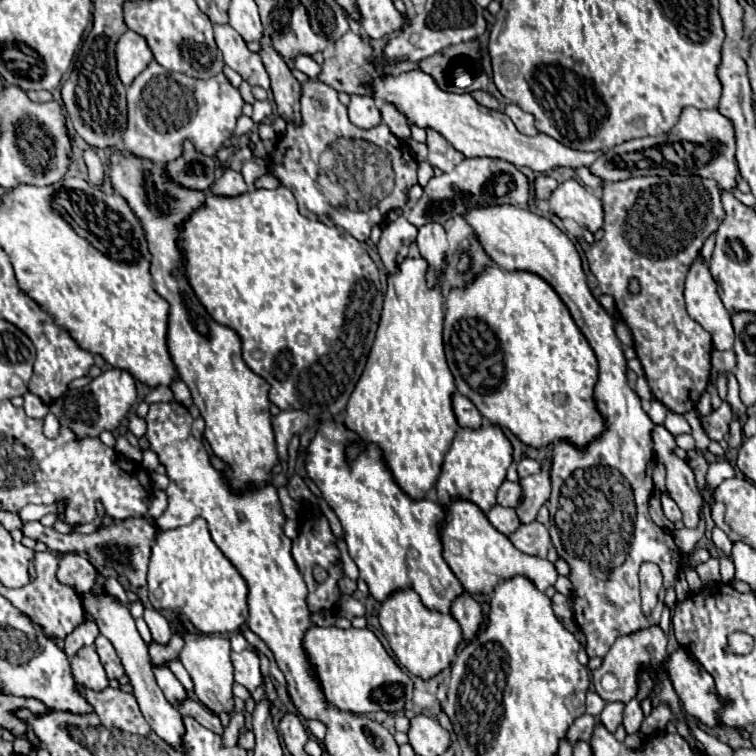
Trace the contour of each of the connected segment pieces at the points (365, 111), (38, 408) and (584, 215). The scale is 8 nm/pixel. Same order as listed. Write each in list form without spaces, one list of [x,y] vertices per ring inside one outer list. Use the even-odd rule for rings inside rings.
[[[354,94],[352,100],[350,100],[348,116],[350,116],[350,122],[354,126],[364,128],[364,130],[370,130],[370,128],[378,126],[380,120],[382,120],[380,110],[374,104],[374,98],[370,98],[370,96],[358,96],[358,94]]]
[[[26,392],[24,394],[24,412],[32,418],[44,418],[48,414],[48,406],[38,396]]]
[[[566,180],[556,188],[550,198],[550,208],[560,218],[572,218],[582,228],[588,228],[592,234],[602,228],[602,200],[580,186],[576,180]]]

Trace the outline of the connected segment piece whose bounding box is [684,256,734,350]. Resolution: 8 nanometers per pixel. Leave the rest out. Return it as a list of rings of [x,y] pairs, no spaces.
[[[698,256],[686,278],[686,308],[688,314],[712,336],[716,350],[732,350],[734,328],[730,322],[730,312],[726,312],[716,284],[710,276],[708,264]]]

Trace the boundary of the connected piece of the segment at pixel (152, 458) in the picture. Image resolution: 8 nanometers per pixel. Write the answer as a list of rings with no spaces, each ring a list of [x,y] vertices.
[[[148,449],[142,452],[141,464],[145,469],[153,472],[160,465],[160,462],[158,456],[152,450]]]

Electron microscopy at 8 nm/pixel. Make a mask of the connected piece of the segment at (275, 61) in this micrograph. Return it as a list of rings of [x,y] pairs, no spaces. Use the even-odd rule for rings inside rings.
[[[268,36],[260,40],[262,50],[262,62],[270,74],[272,80],[272,92],[274,92],[274,102],[278,108],[280,118],[284,118],[288,124],[300,124],[300,84],[298,80],[290,74],[290,68],[282,60],[282,56],[272,48],[272,42]]]

